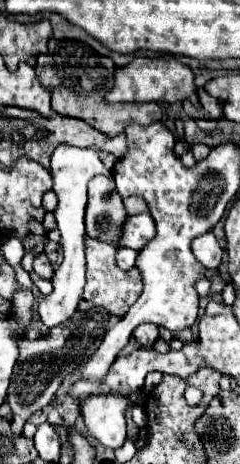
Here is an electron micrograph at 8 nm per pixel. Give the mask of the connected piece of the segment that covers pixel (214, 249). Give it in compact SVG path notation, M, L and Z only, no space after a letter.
M206 232L198 238L194 238L192 240L192 252L210 270L218 268L218 264L222 260L222 246L212 232Z

